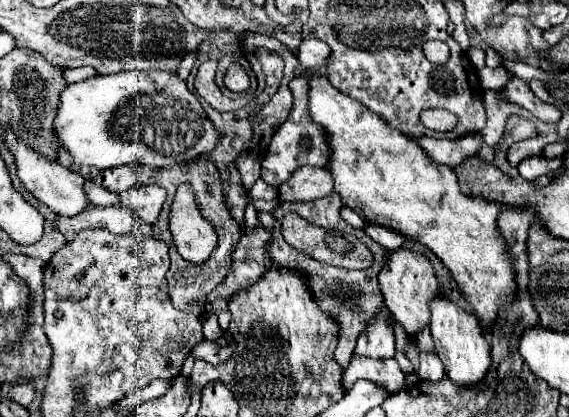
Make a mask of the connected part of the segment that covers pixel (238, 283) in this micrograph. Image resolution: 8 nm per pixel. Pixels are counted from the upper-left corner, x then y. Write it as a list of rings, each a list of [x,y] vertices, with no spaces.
[[[264,229],[248,231],[240,237],[240,247],[234,249],[232,269],[228,277],[208,295],[206,313],[218,313],[228,305],[228,299],[236,295],[236,291],[244,291],[244,287],[252,287],[256,279],[264,273],[262,261],[266,257],[266,243],[270,241],[270,233]]]

